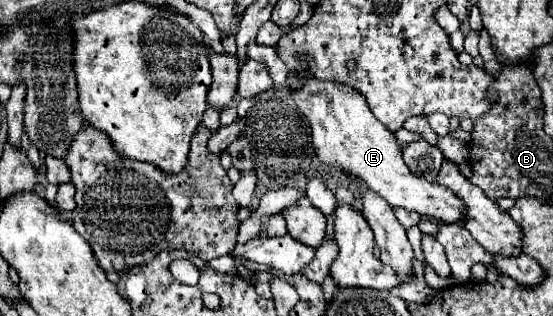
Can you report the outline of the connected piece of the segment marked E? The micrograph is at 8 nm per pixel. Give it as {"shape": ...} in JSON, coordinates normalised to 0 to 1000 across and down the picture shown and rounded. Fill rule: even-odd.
{"shape":[[[555,234],[552,253],[544,253],[544,278],[530,285],[526,304],[562,386],[566,462],[577,513],[617,532],[656,570],[667,601],[682,608],[711,658],[725,652],[776,690],[790,690],[805,709],[819,709],[837,690],[834,633],[826,633],[819,608],[740,544],[725,500],[725,462],[693,392],[675,380],[675,354],[667,354],[667,329],[660,329],[660,304],[653,304],[653,291],[624,266],[606,266],[602,253],[580,259],[577,247]]]}

